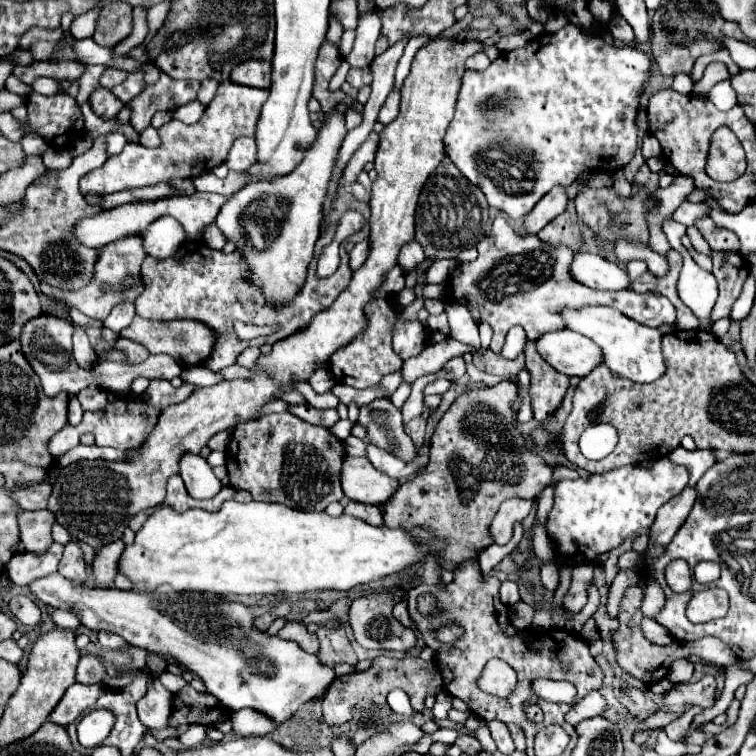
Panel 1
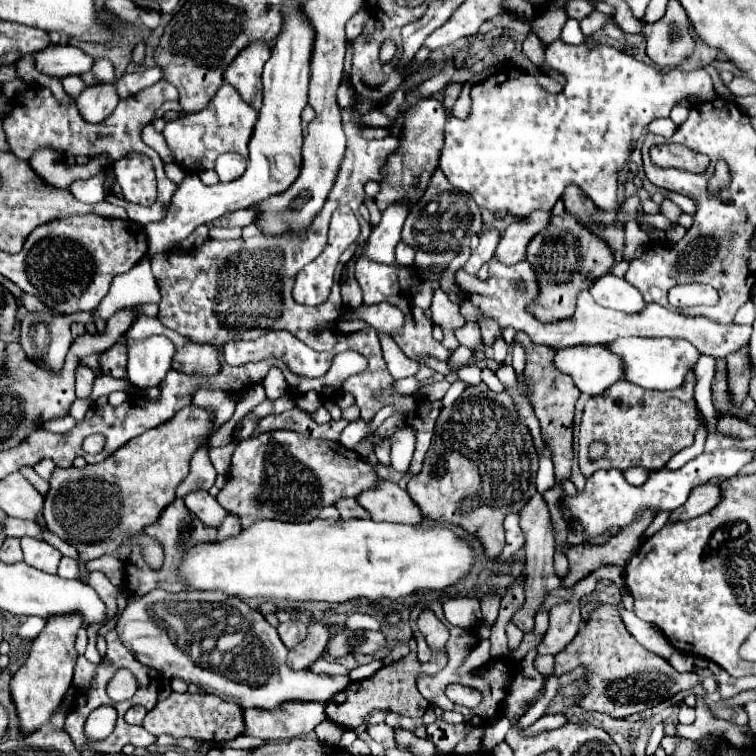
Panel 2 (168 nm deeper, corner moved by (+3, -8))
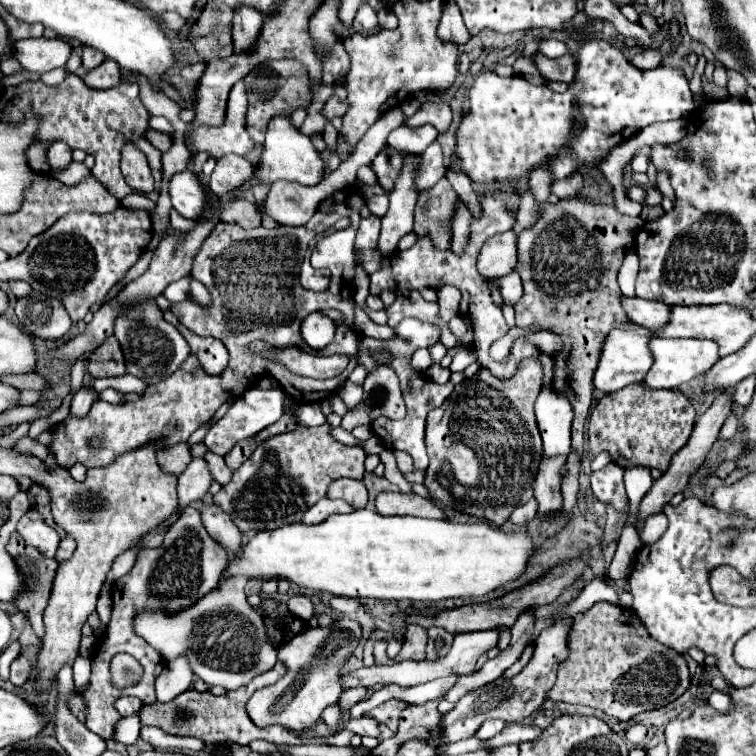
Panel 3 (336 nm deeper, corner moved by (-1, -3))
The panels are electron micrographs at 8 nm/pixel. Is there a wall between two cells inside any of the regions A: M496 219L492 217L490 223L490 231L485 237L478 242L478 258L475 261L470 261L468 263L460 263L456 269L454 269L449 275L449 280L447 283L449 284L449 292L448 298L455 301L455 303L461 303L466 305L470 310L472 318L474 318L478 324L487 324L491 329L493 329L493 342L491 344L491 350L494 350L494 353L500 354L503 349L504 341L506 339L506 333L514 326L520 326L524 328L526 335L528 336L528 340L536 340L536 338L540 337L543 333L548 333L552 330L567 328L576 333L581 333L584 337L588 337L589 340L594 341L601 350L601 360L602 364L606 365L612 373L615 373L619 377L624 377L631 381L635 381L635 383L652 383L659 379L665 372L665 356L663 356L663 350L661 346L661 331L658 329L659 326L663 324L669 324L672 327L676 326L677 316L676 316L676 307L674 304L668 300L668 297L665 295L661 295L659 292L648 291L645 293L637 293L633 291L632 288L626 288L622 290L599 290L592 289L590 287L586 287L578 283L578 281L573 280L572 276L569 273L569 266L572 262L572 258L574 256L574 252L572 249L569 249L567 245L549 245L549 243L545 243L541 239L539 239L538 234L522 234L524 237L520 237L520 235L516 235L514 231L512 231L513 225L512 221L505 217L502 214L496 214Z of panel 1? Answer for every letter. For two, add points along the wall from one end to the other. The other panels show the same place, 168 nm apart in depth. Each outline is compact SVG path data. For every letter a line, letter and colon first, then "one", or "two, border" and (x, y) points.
A: two, border (566, 327), (559, 314), (564, 308), (599, 303), (611, 305), (637, 322), (657, 328)

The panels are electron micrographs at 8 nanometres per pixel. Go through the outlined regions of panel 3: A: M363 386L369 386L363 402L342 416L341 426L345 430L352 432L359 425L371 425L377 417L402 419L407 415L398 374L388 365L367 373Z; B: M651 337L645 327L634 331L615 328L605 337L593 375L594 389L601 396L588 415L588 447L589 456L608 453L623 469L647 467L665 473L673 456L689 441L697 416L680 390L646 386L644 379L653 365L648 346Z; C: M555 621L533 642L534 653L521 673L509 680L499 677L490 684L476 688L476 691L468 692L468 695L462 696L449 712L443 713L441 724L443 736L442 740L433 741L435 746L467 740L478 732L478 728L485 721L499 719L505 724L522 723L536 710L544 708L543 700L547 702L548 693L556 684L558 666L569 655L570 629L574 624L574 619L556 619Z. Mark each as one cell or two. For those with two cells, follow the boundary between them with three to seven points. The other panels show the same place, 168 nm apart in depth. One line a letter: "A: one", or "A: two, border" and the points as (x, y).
A: one
B: two, border (643, 381), (636, 381), (616, 391), (601, 394)
C: one

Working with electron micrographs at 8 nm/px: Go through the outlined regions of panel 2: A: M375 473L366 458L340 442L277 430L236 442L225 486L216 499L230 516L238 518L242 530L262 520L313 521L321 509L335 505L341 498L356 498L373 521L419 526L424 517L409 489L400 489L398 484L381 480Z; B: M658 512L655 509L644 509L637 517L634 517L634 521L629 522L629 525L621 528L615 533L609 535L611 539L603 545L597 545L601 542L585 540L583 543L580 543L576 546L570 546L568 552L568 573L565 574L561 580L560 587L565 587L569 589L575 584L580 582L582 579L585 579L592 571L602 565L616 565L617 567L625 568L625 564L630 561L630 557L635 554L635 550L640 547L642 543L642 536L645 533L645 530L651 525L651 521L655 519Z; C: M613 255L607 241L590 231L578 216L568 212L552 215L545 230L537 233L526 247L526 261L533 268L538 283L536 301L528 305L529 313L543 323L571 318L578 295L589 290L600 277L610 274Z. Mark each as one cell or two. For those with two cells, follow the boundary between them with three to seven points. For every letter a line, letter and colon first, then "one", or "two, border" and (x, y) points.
A: two, border (380, 479), (375, 488), (365, 490), (355, 497)
B: one
C: one

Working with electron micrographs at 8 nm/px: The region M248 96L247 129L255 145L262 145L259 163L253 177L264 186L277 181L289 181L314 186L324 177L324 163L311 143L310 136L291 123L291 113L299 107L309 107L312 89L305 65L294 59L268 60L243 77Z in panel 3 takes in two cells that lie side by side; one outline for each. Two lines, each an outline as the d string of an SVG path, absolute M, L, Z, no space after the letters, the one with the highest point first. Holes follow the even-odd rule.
M294 59L268 60L268 63L253 68L253 71L245 75L241 82L246 86L248 96L247 129L255 145L263 145L267 125L273 117L290 114L299 107L309 107L309 103L312 102L312 89L308 72L306 72L305 65Z
M291 113L273 117L267 125L259 163L254 165L253 177L264 186L277 181L289 181L304 186L314 186L324 177L324 163L311 143L310 136L297 130L291 123Z

